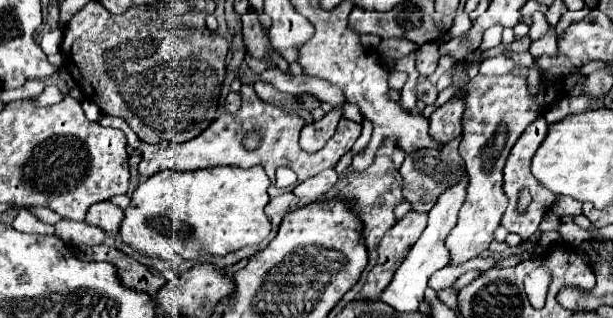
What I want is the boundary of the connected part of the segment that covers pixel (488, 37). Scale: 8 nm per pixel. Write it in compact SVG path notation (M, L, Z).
M495 25L484 32L482 39L483 42L479 47L483 52L501 43L503 28L499 26L501 25Z

